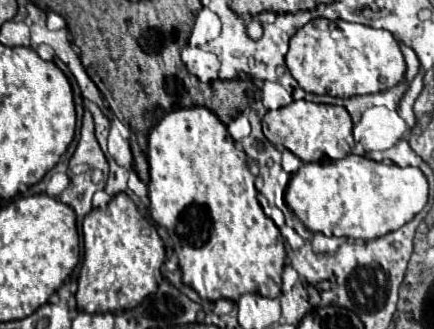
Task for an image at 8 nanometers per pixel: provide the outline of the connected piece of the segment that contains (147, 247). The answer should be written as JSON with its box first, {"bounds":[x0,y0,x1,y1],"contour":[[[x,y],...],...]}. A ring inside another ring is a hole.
{"bounds":[75,195,165,313],"contour":[[[115,195],[107,207],[91,209],[83,221],[85,259],[79,273],[79,289],[75,293],[77,309],[87,313],[107,313],[137,307],[147,295],[157,291],[165,247],[149,223],[125,195]]]}

